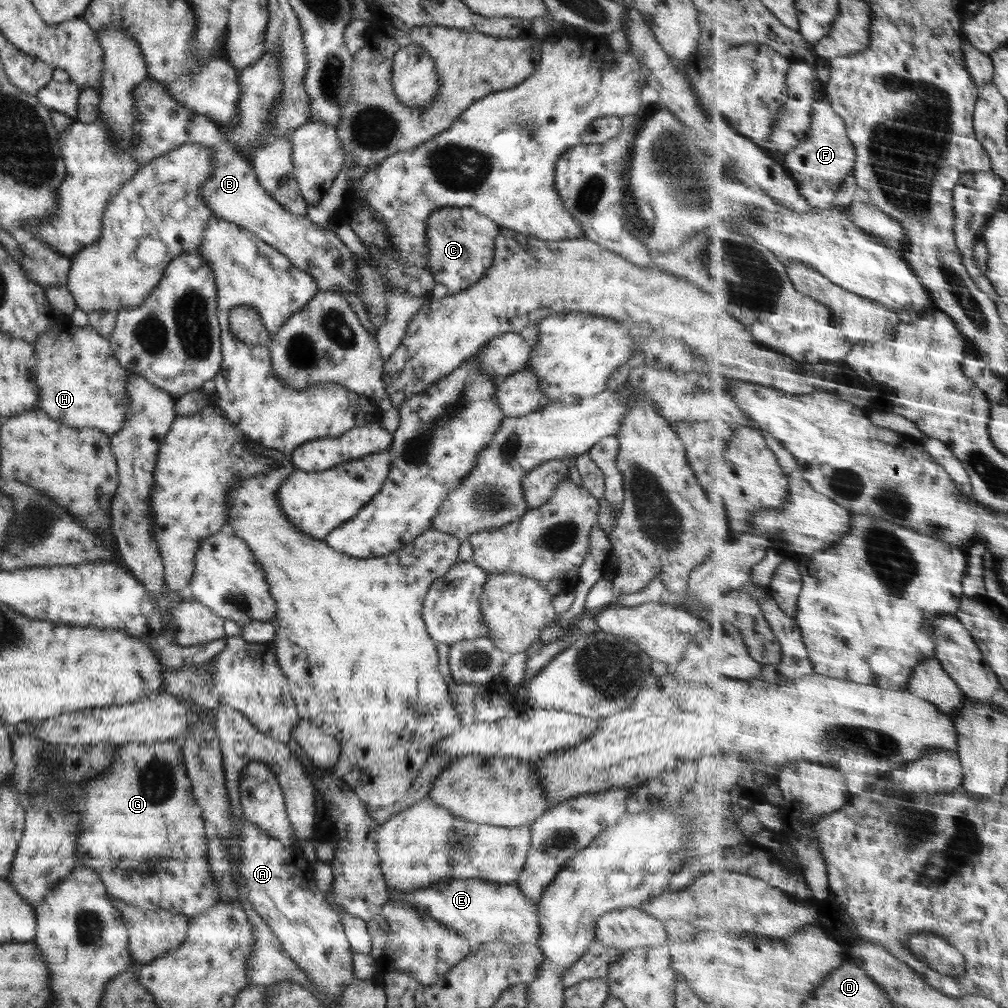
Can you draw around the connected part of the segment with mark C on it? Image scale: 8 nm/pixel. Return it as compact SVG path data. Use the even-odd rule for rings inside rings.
M439 207L424 222L426 259L434 281L443 284L448 293L465 291L489 268L493 258L494 236L499 227L472 208Z

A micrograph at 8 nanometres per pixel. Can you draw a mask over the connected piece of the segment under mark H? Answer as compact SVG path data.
M58 318L32 344L36 370L33 382L38 386L37 408L51 420L73 428L96 428L111 436L126 419L127 371L112 355L108 339L99 336L89 324L77 328L67 318Z

